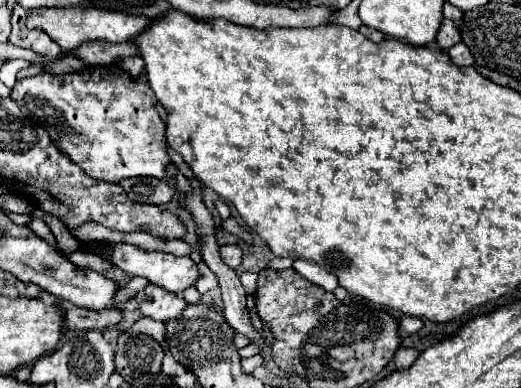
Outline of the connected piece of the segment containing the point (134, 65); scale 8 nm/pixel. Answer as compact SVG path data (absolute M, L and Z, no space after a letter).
M122 57L118 63L122 69L126 69L130 75L140 75L140 71L144 69L144 61L142 57Z

